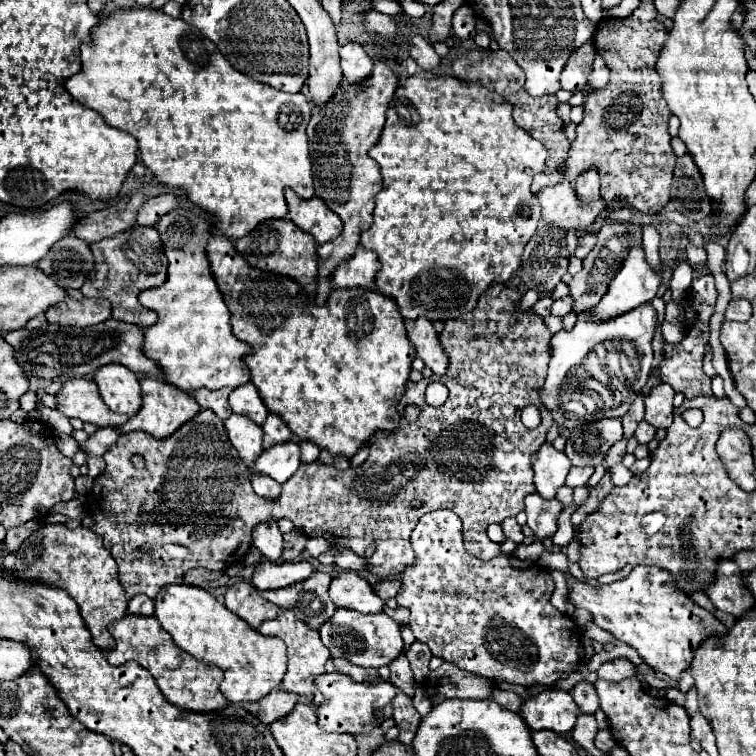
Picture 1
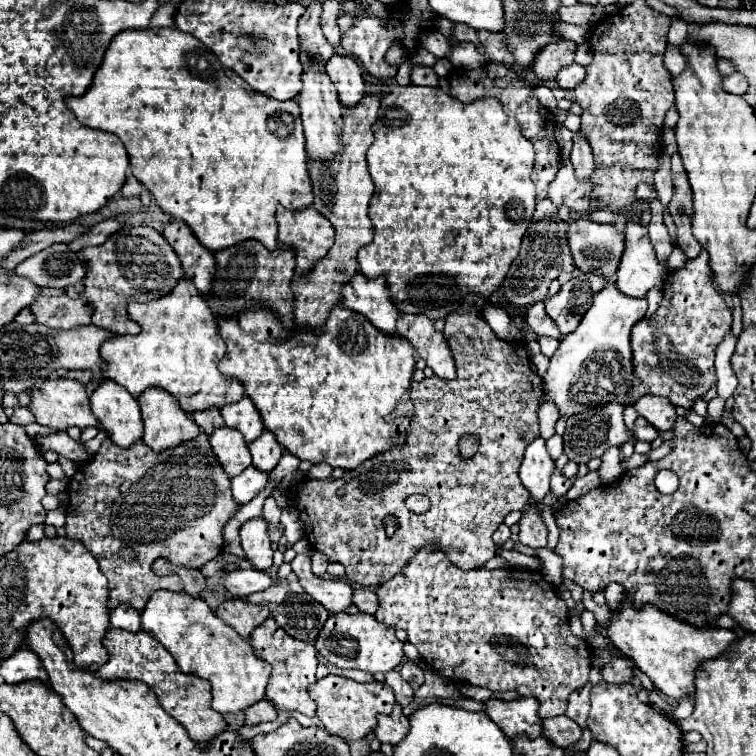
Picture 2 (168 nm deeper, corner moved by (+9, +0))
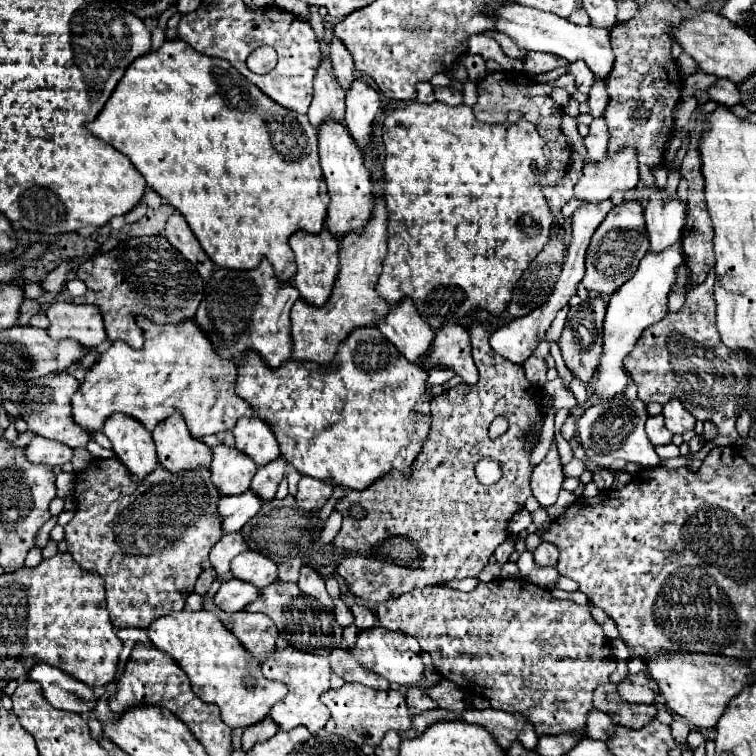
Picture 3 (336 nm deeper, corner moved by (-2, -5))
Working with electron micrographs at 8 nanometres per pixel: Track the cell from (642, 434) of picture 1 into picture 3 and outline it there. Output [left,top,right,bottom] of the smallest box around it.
[647,416,673,444]

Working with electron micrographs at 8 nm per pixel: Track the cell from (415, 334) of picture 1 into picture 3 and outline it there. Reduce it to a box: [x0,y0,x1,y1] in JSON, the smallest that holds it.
[429,324,479,386]

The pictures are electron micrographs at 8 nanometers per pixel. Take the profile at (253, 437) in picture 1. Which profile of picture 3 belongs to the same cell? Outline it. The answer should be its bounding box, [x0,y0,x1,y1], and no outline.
[211,444,255,496]

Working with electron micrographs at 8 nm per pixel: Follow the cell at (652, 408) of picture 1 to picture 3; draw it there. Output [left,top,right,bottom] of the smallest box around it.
[663,398,695,434]

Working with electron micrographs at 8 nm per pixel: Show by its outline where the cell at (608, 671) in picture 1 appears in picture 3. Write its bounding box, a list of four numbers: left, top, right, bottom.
[619,674,655,704]

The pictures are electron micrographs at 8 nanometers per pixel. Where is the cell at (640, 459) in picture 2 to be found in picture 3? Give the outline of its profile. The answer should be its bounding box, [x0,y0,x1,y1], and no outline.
[623,270,749,470]

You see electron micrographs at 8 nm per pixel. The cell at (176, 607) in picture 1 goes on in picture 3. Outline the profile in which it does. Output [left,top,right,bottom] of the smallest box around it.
[147,612,287,728]

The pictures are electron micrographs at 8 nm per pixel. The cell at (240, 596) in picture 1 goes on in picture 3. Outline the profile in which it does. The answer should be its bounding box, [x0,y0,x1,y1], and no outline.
[227,612,279,662]

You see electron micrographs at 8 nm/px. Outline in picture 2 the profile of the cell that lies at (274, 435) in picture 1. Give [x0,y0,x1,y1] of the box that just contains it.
[248,429,282,471]

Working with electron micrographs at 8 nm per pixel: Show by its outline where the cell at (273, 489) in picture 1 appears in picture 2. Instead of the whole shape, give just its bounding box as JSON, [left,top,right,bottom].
[240,517,272,571]

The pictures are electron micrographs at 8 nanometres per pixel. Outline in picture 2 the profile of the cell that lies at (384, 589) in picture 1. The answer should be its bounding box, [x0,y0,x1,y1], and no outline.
[352,587,378,615]

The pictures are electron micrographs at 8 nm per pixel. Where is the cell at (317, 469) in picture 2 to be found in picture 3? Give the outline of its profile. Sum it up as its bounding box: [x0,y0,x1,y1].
[295,478,333,510]

